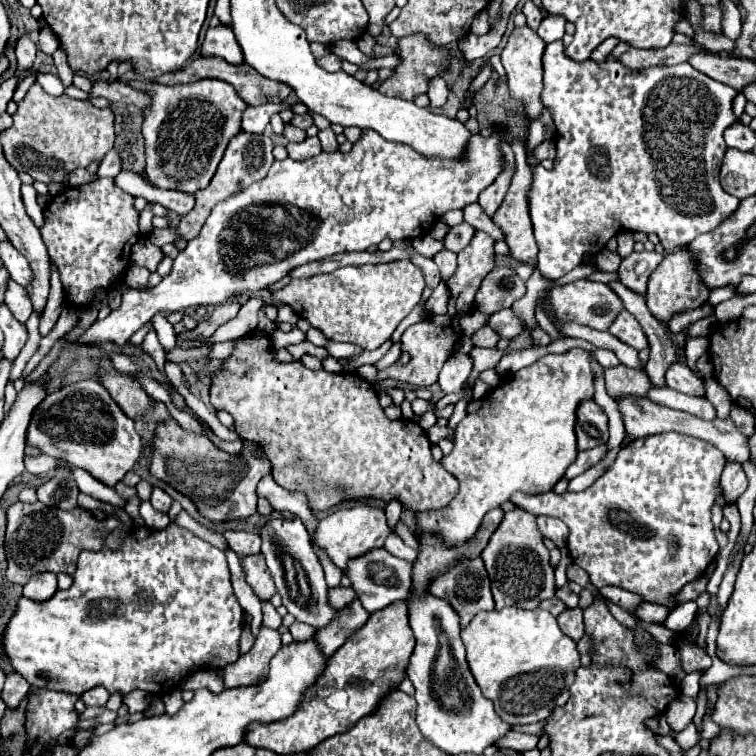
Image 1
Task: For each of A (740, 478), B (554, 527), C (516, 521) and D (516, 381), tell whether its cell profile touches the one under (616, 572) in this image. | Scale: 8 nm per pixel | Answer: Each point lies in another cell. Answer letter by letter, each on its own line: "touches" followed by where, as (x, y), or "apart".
A: touches (721, 474)
B: touches (561, 521)
C: touches (526, 510)
D: touches (529, 495)

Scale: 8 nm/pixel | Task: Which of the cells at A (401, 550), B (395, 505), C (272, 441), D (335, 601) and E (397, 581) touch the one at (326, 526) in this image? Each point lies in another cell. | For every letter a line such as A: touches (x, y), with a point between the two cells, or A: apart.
A: touches (386, 537)
B: touches (386, 517)
C: touches (364, 500)
D: apart
E: touches (360, 555)

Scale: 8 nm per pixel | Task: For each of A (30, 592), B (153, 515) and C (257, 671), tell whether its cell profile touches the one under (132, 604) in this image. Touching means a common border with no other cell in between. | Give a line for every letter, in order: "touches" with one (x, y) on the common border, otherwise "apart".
A: touches (39, 600)
B: touches (159, 528)
C: touches (231, 662)

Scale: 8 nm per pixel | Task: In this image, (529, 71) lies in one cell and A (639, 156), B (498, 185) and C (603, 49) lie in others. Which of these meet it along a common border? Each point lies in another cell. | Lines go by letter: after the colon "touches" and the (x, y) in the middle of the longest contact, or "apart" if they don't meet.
A: touches (542, 77)
B: apart
C: apart

